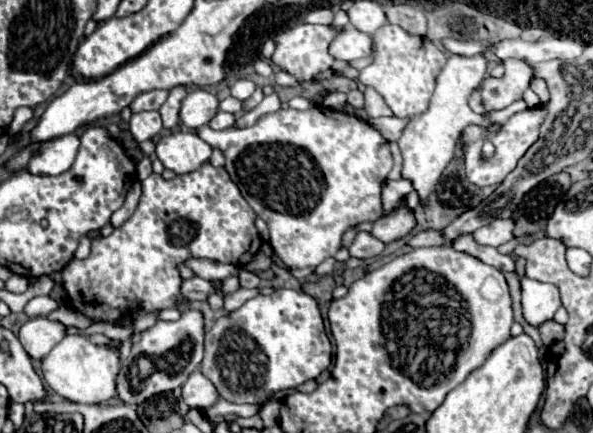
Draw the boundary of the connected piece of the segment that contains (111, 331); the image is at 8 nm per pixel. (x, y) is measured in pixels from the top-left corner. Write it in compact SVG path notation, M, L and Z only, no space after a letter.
M97 323L93 324L92 326L80 330L72 326L67 327L67 334L72 335L72 334L82 334L88 337L89 335L93 335L96 333L103 334L107 336L108 338L111 339L116 339L121 342L125 341L128 337L132 336L134 333L134 326L132 325L131 327L124 328L121 327L119 323L115 324L113 323Z

